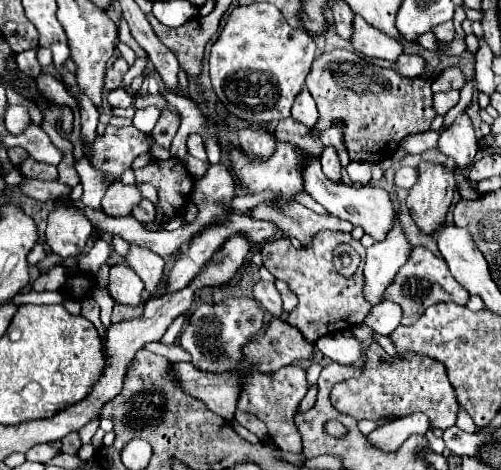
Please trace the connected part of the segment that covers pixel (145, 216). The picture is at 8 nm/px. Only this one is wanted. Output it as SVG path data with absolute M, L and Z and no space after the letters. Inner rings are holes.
M143 198L141 204L133 208L131 216L135 216L141 224L151 224L151 222L155 222L155 206L147 198Z

